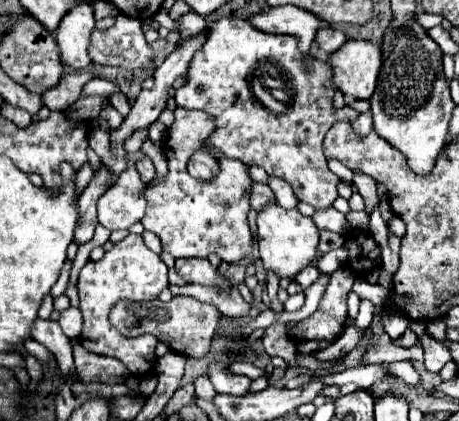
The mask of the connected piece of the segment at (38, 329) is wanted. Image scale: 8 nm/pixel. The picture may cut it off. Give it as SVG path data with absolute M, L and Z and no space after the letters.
M38 318L34 322L34 328L32 328L32 338L36 342L44 344L56 356L58 368L60 368L64 380L76 380L76 364L74 364L74 356L72 356L72 342L62 332L58 322Z

